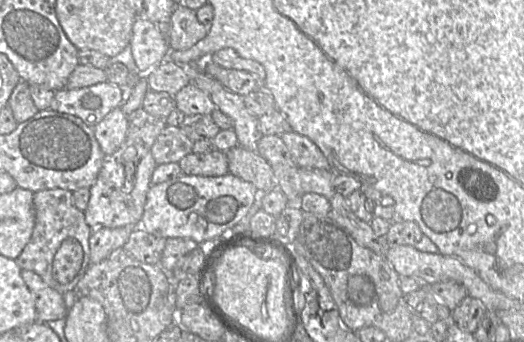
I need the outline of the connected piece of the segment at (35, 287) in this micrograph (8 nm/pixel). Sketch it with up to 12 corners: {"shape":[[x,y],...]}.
{"shape":[[33,271],[22,277],[35,301],[35,322],[66,317],[63,294]]}

